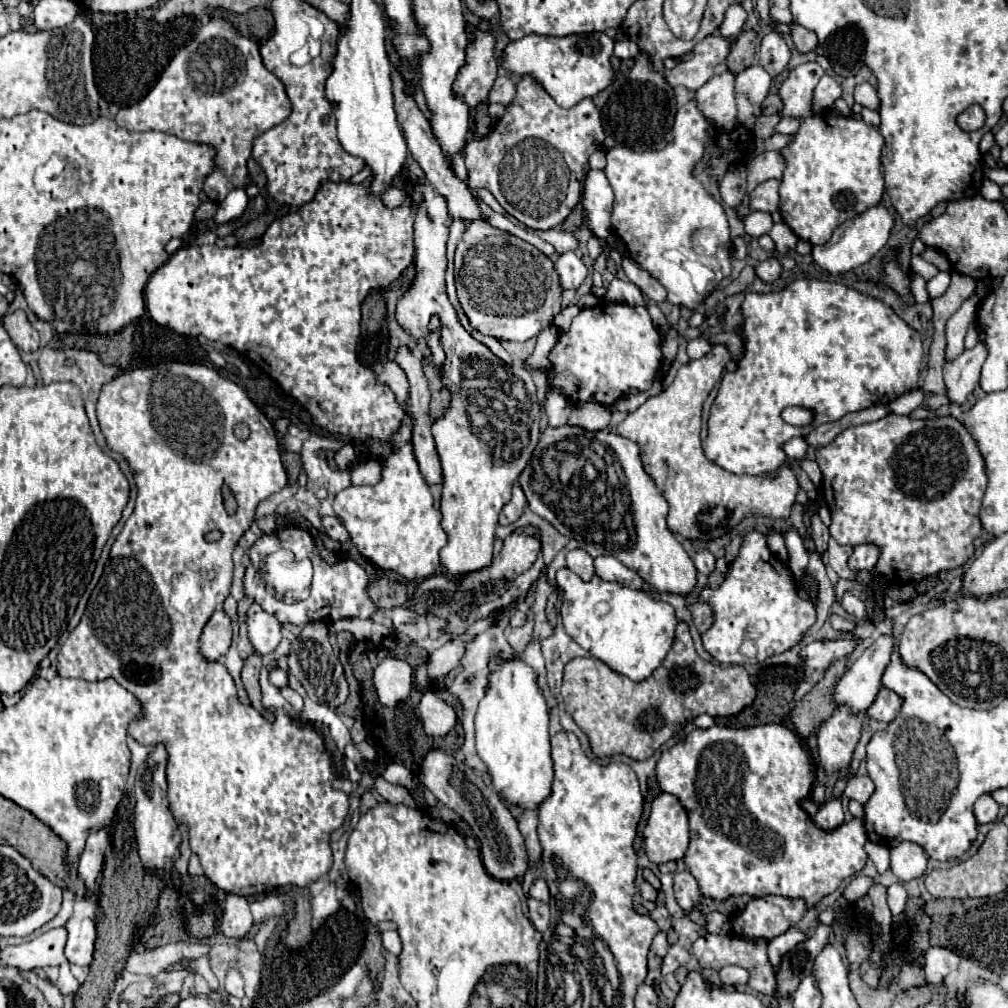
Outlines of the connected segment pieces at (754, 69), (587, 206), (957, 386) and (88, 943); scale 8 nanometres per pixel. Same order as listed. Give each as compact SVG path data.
M757 64L749 66L735 80L735 98L737 98L737 118L745 124L747 130L753 130L755 118L761 114L761 104L769 94L771 76L769 72Z
M587 170L585 186L583 186L583 220L585 228L593 232L597 238L607 238L611 232L611 206L613 206L613 190L609 188L609 180L603 170Z
M977 342L975 348L965 350L965 354L957 356L957 360L943 366L945 374L945 388L951 404L965 404L969 394L979 382L979 374L983 362L987 360L987 346L985 342Z
M79 900L77 908L73 912L73 916L69 918L69 922L65 924L67 928L67 946L65 946L65 956L69 962L77 964L77 966L89 966L93 960L93 942L95 942L95 922L91 918L97 916L97 906L95 902L89 900Z

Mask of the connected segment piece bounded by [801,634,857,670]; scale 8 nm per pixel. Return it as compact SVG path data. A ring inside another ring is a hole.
M845 634L841 640L829 640L829 642L813 642L801 650L801 658L811 668L827 668L833 660L841 656L849 656L855 650L857 642L851 640L849 634Z

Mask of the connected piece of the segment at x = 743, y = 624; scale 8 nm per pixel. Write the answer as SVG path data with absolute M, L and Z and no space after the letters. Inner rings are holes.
M753 530L743 536L743 544L739 554L729 562L727 576L719 588L703 586L699 602L705 602L713 610L713 624L707 632L701 634L703 648L721 664L747 664L747 662L763 662L769 656L781 654L793 646L797 646L805 632L815 624L817 610L813 602L799 598L795 578L785 562L781 562L769 548L765 534ZM757 624L761 628L761 636L755 640L757 656L747 658L739 652L745 628Z

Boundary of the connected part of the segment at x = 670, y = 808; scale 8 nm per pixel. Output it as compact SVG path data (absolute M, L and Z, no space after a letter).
M659 794L643 832L645 854L655 864L683 858L689 846L689 818L673 794Z

